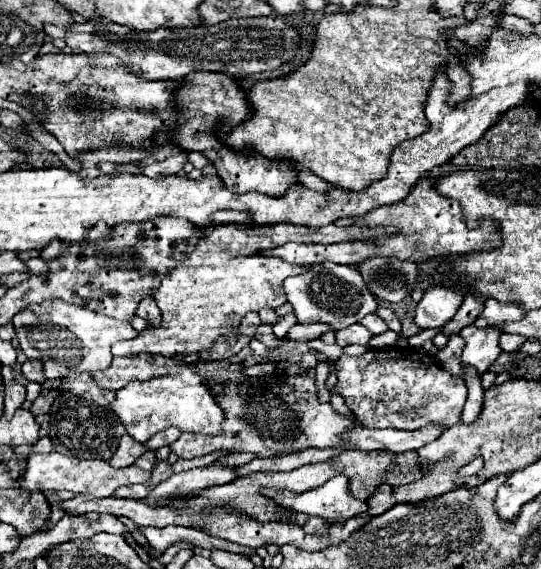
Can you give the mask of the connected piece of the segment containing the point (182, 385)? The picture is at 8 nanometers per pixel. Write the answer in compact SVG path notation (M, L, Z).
M192 369L154 377L150 381L128 383L126 387L116 391L116 399L112 401L112 411L120 417L128 435L134 437L138 443L146 443L154 433L172 425L178 427L180 431L216 435L220 433L220 423L224 419L224 413L216 405L206 385L206 379Z

